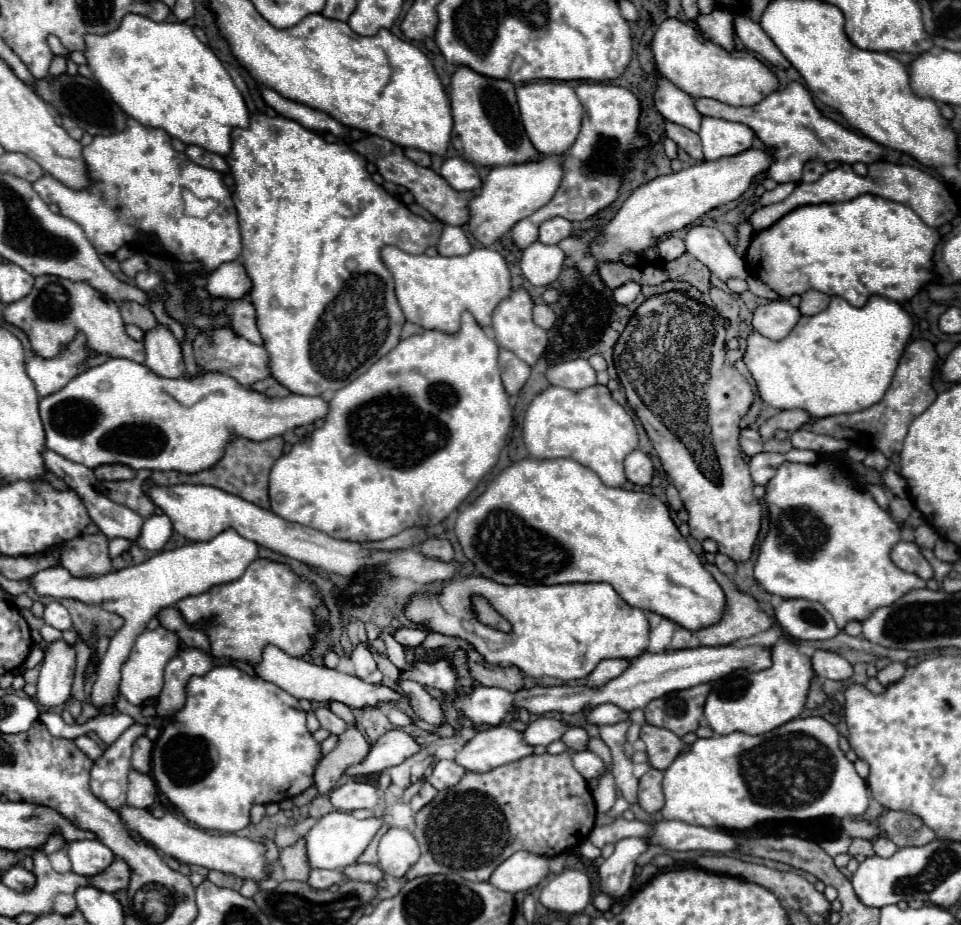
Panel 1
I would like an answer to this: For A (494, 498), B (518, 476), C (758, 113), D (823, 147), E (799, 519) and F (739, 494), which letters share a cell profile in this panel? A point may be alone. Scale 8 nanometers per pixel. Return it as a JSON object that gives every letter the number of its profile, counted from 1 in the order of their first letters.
{"A":1,"B":1,"C":2,"D":2,"E":3,"F":4}

